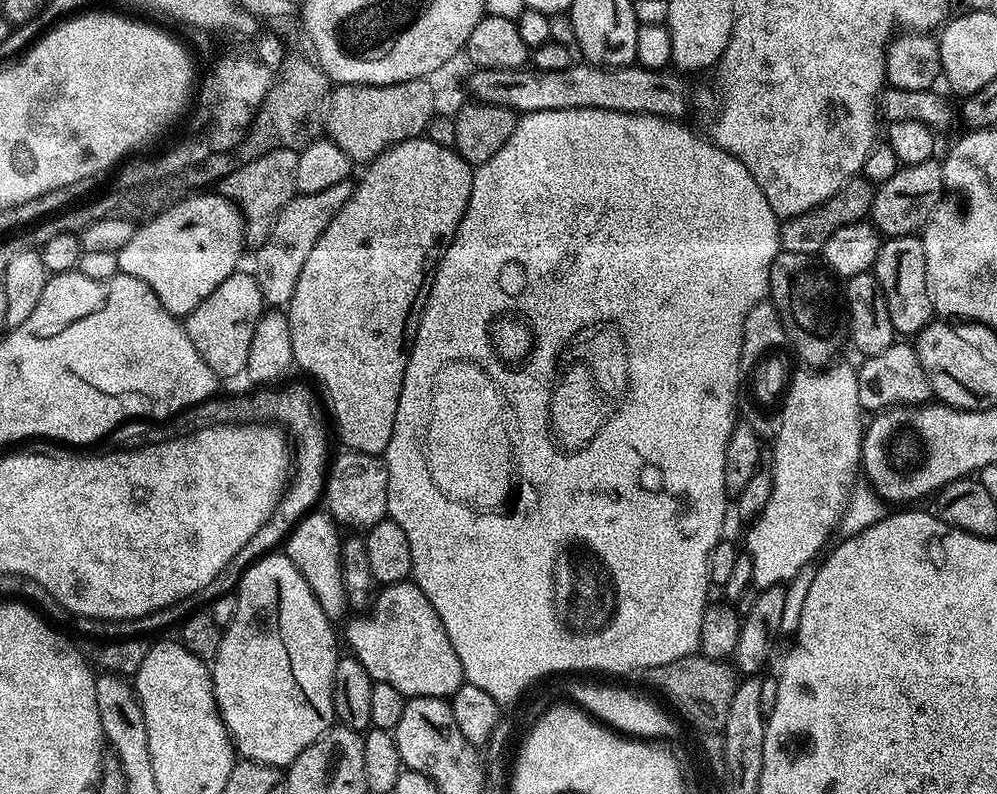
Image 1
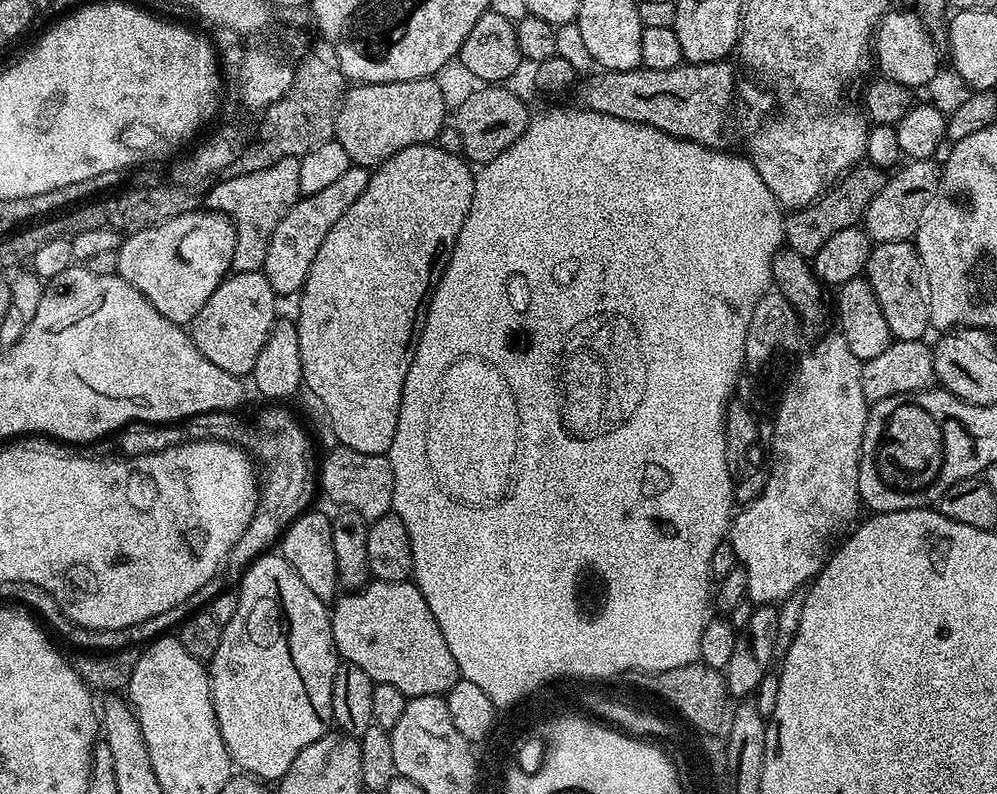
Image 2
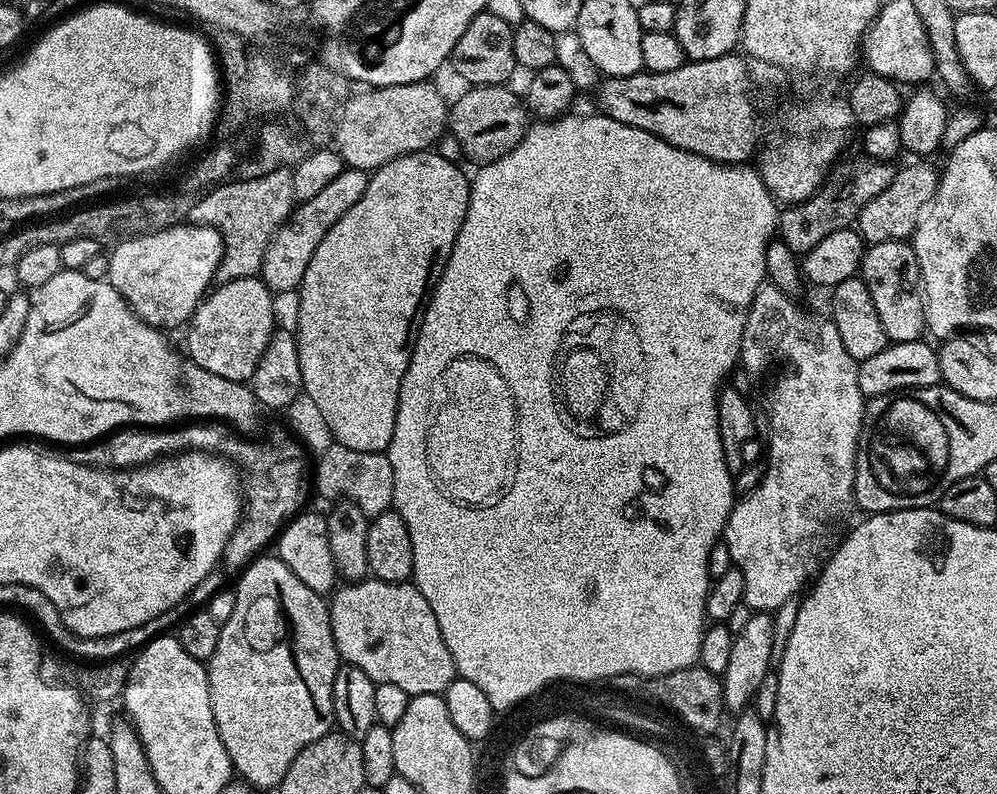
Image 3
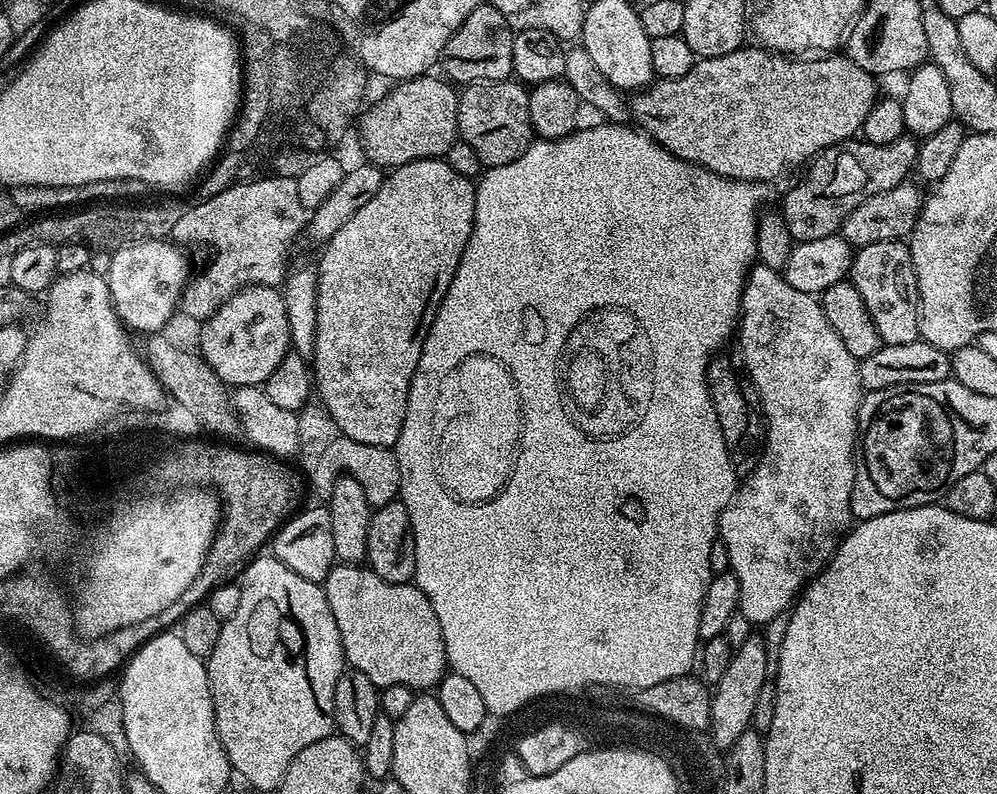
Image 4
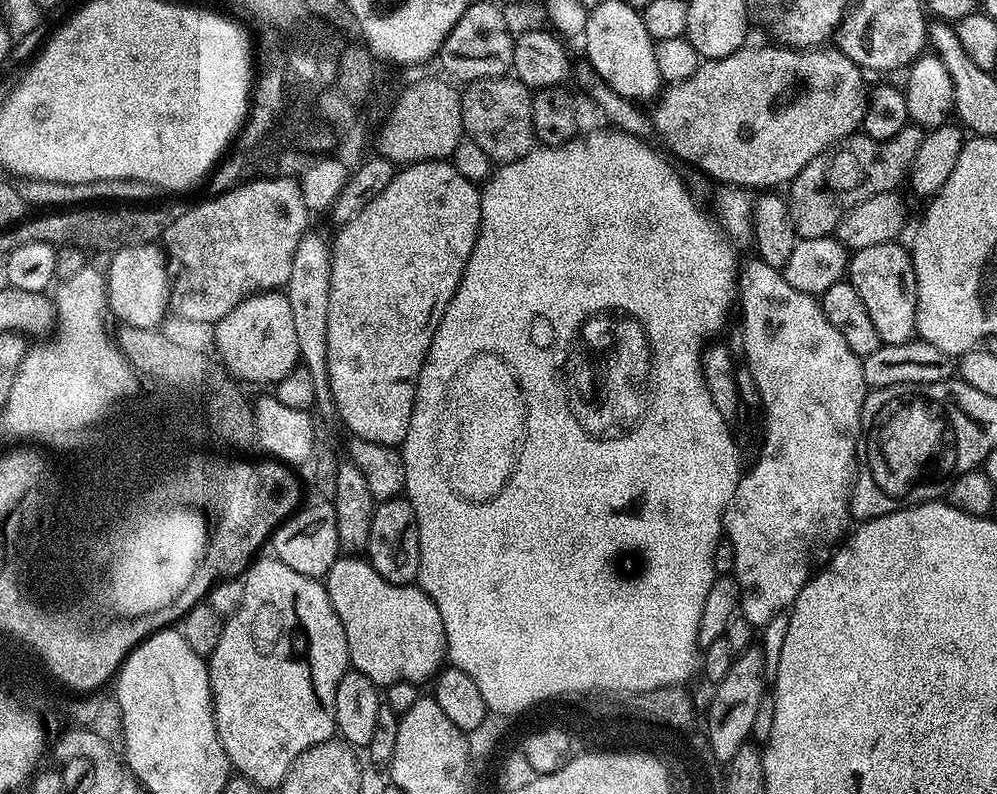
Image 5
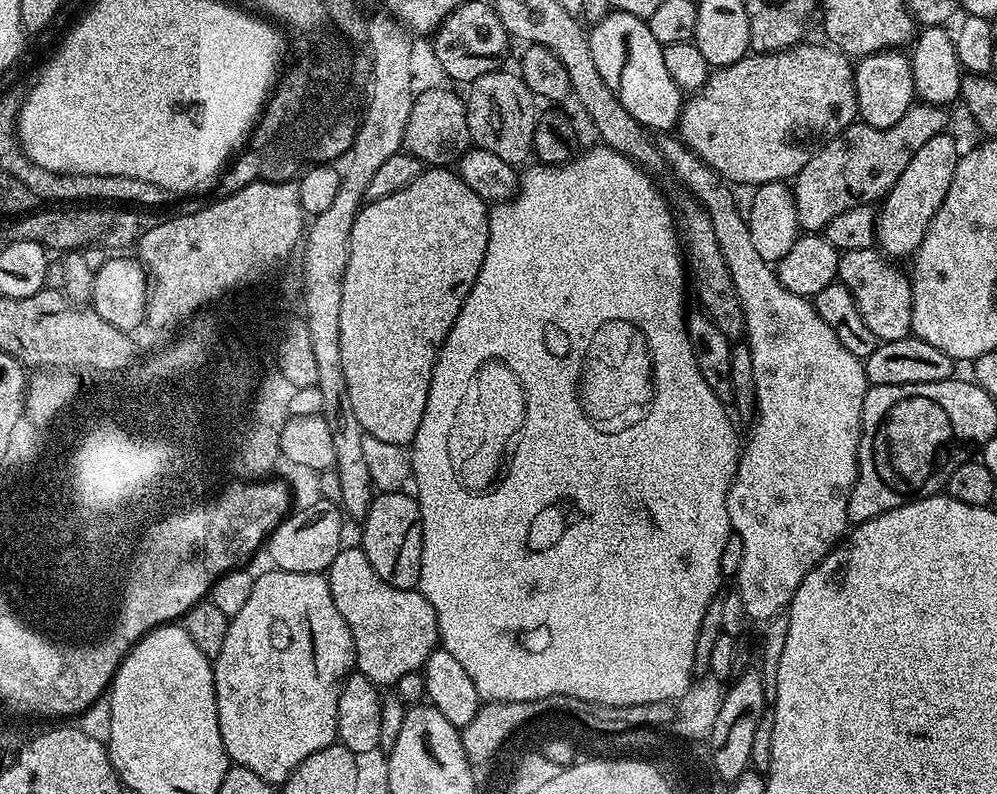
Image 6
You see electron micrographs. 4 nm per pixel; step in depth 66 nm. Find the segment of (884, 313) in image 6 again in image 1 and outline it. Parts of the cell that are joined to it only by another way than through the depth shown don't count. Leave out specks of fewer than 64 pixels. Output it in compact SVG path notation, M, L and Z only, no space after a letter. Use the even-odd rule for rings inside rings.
M919 235L885 239L878 250L874 275L878 286L882 286L882 294L890 310L890 322L896 333L904 338L912 338L933 323L932 299L926 282L926 250Z

